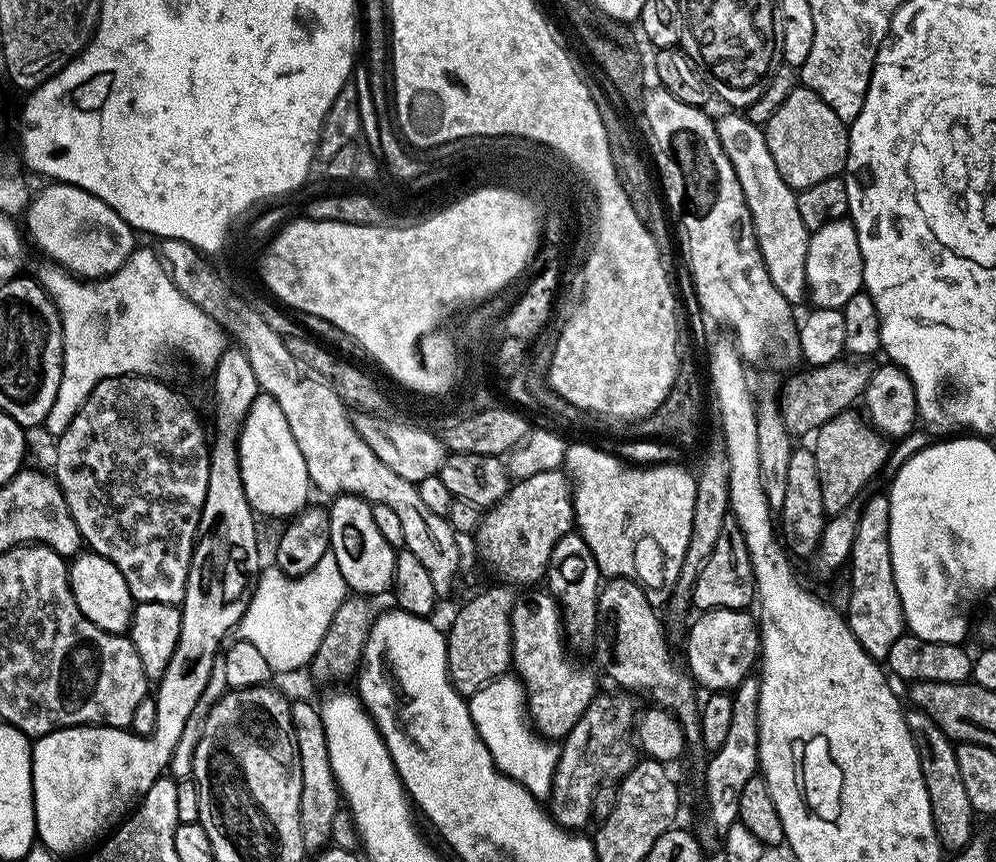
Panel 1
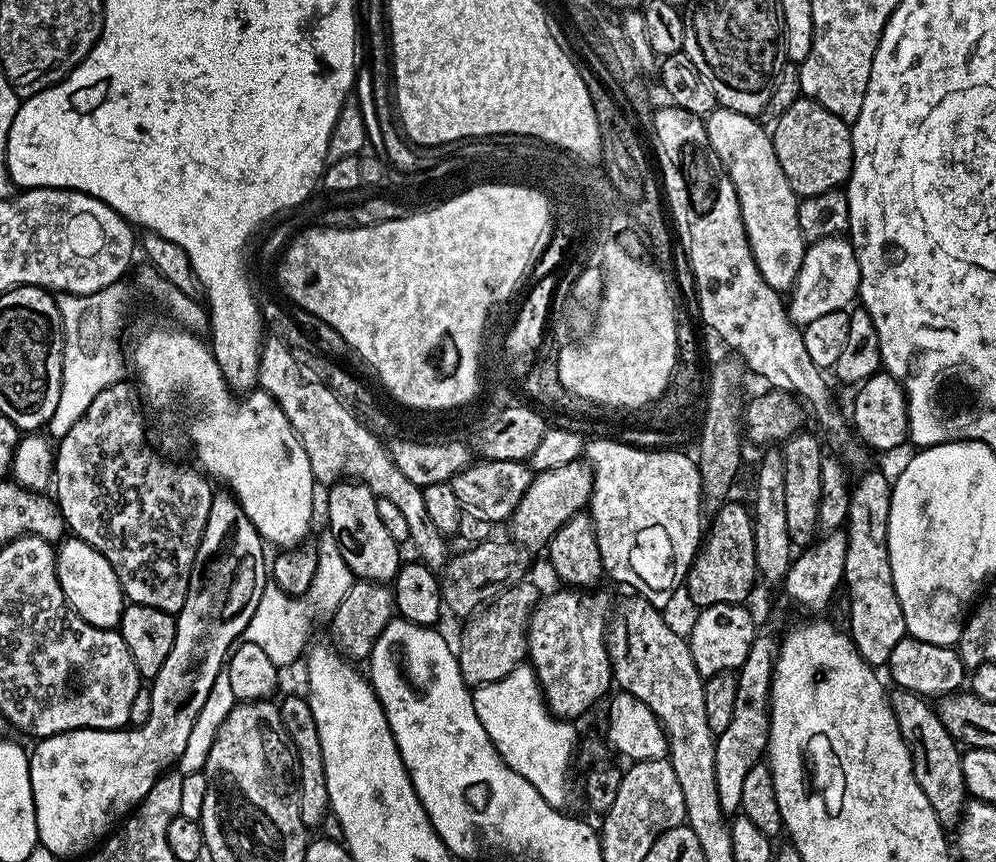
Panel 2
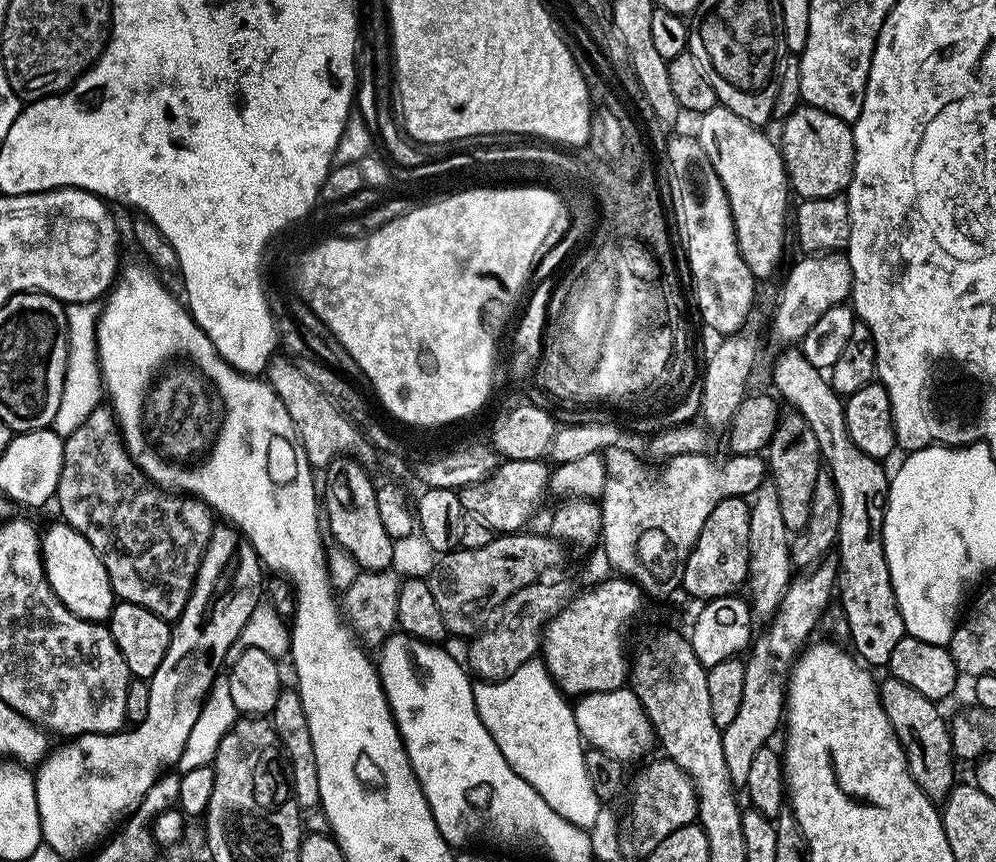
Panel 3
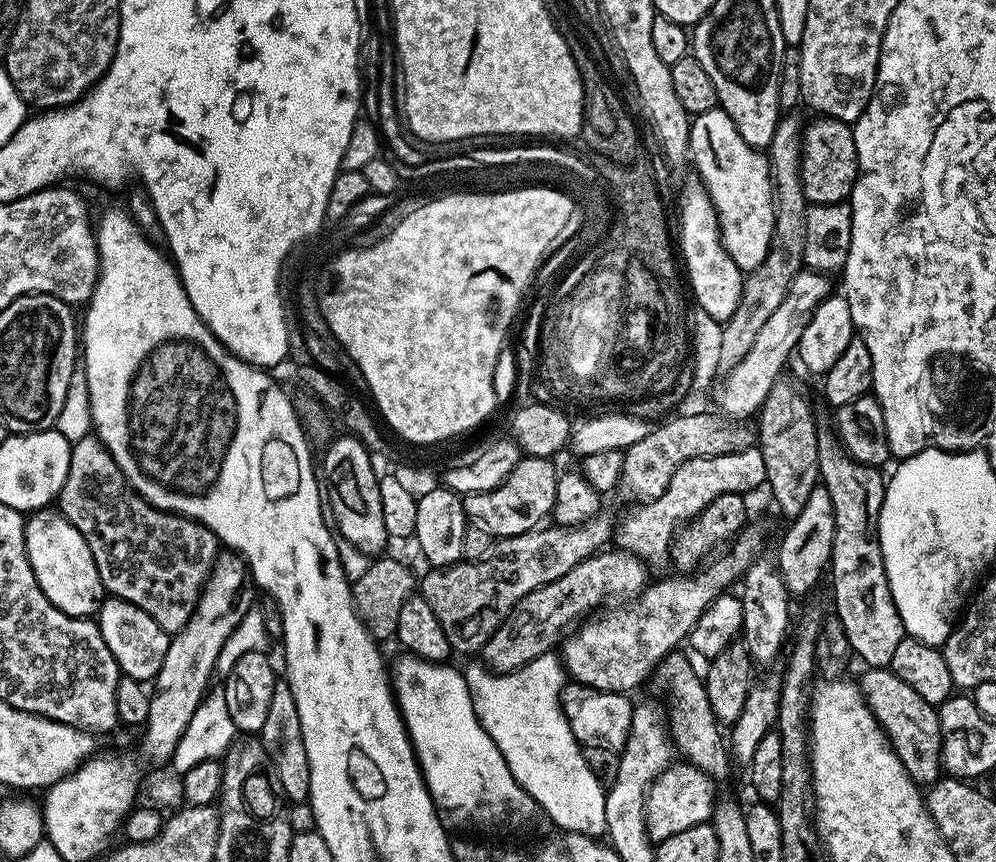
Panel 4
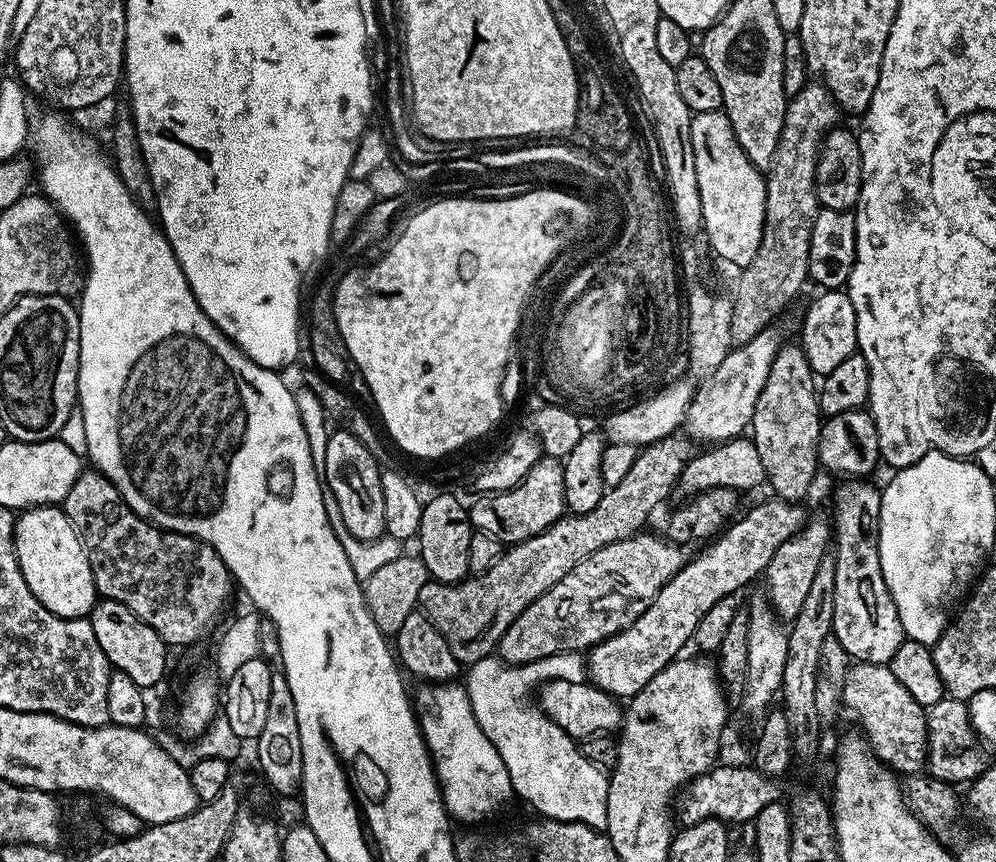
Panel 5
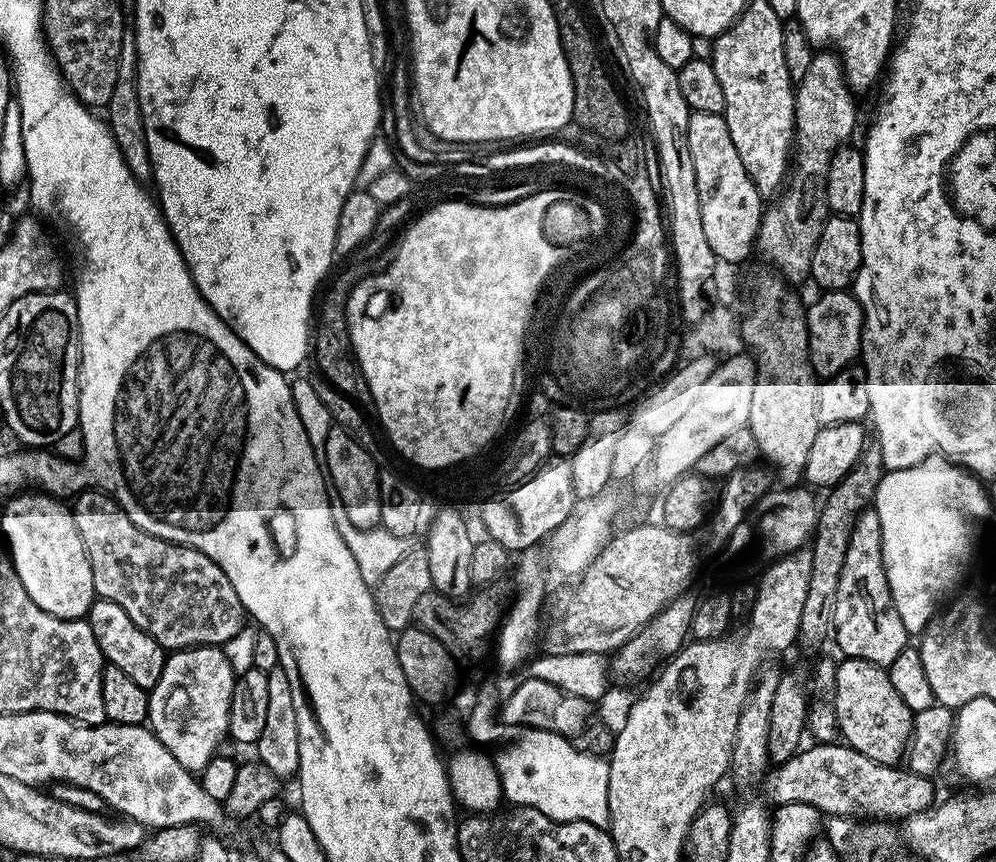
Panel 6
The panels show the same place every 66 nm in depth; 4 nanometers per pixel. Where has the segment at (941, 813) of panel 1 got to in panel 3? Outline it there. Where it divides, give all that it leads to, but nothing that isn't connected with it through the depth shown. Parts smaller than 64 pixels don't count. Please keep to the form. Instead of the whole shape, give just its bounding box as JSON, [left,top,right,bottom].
[880,678,957,802]

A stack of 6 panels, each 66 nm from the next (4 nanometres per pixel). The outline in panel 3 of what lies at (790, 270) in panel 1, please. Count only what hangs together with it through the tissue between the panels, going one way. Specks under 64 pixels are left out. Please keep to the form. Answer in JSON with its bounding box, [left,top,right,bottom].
[698,102,790,282]

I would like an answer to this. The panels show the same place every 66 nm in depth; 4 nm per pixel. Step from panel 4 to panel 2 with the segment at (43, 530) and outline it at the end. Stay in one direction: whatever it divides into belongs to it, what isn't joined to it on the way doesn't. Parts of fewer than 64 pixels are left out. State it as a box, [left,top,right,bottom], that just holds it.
[55,539,126,629]

